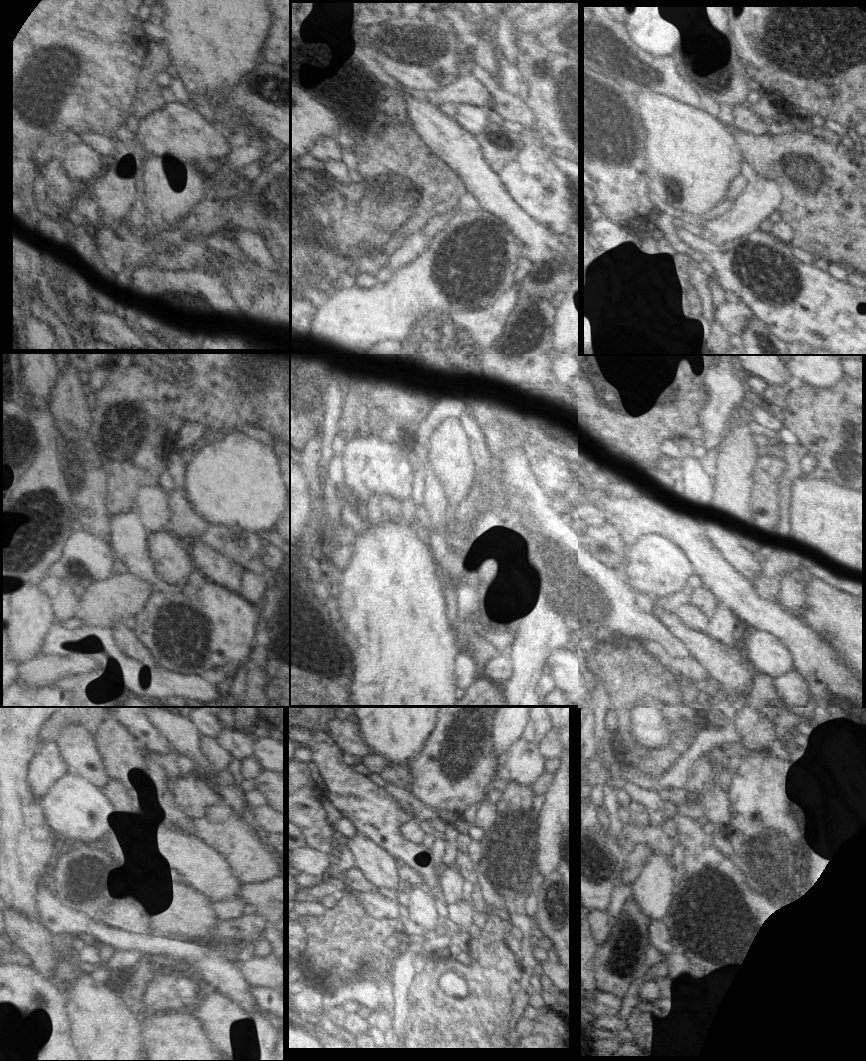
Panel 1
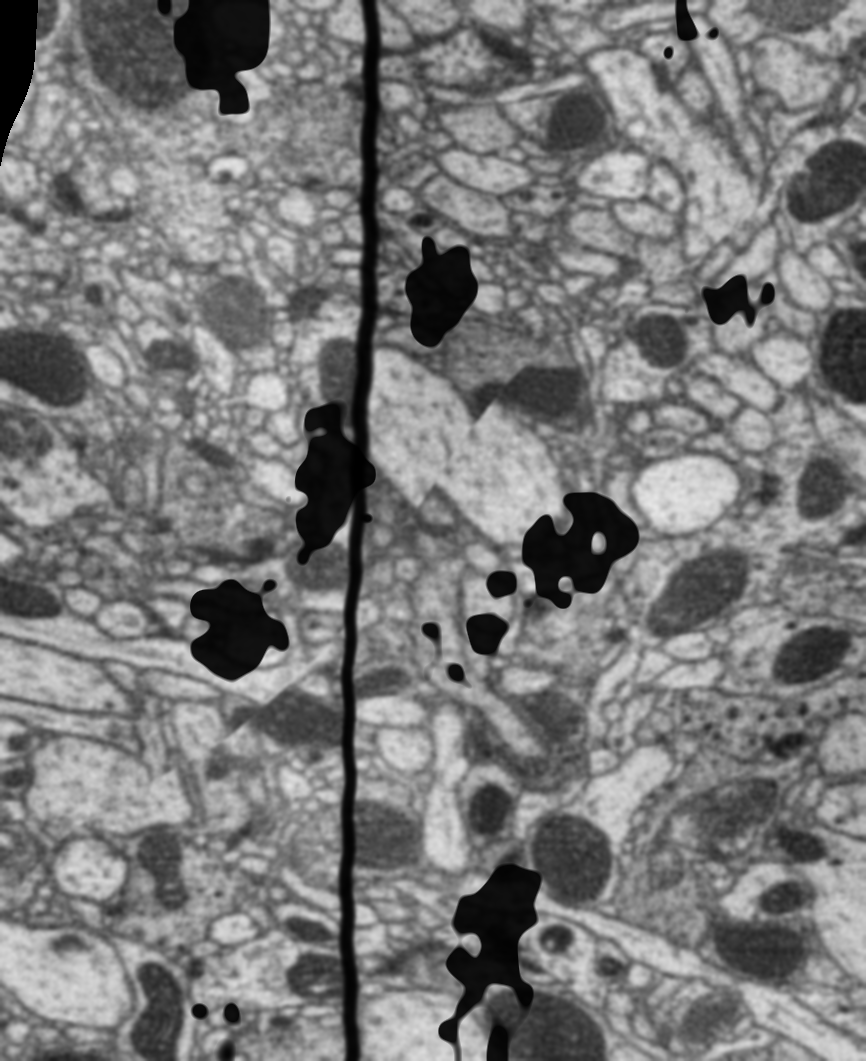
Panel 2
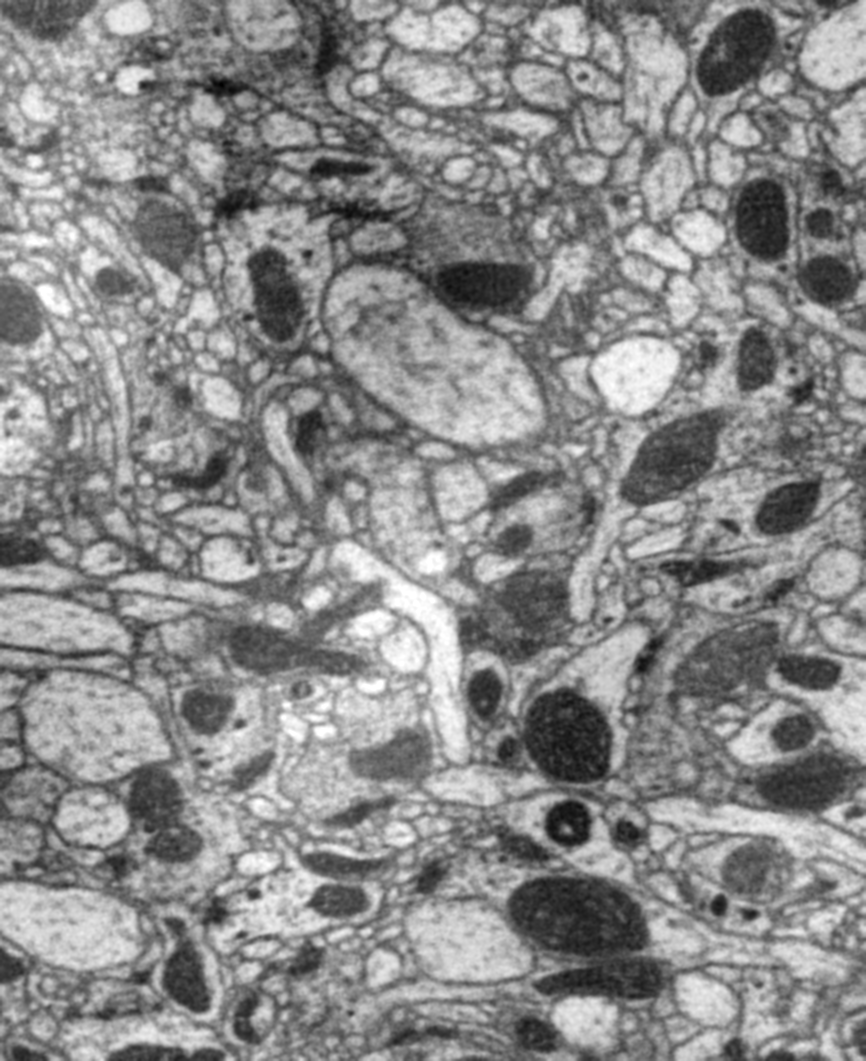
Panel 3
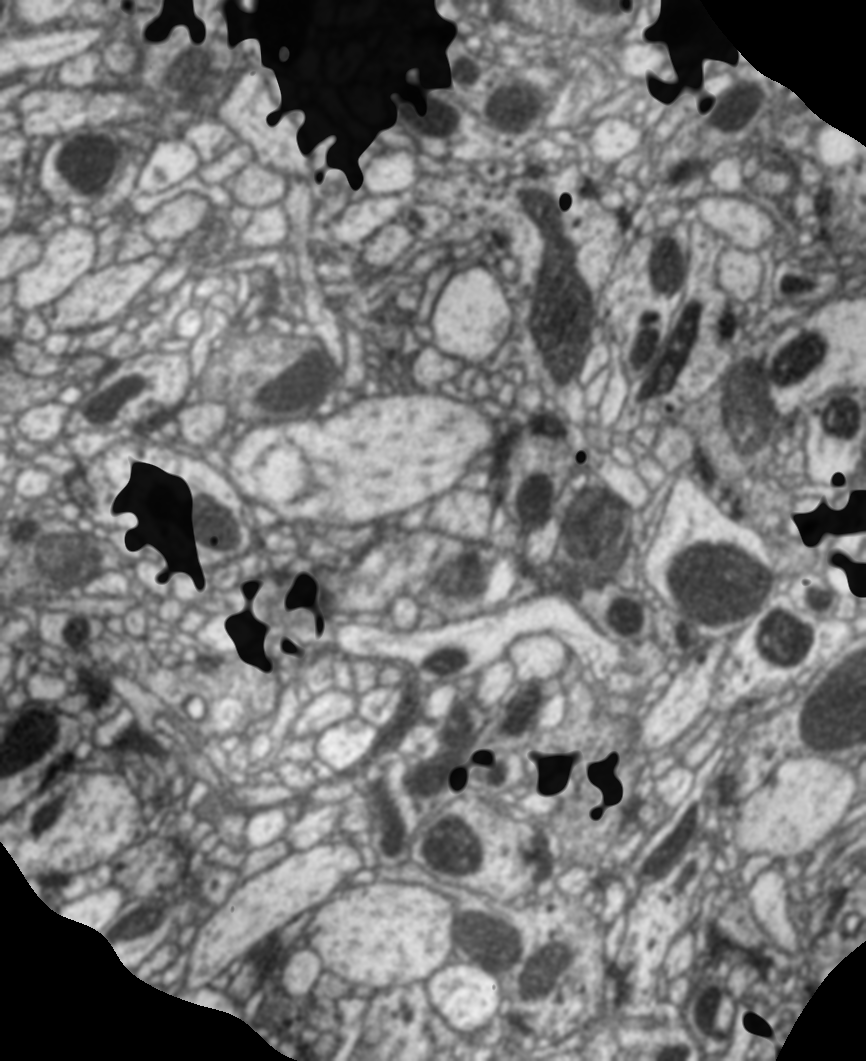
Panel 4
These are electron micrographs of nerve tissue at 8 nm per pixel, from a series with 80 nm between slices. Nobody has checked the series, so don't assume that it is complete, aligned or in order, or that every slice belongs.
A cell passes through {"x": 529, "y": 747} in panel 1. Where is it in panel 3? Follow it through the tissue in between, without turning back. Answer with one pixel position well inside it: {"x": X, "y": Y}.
{"x": 203, "y": 310}

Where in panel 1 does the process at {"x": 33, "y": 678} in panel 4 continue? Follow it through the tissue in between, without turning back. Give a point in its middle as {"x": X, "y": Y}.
{"x": 652, "y": 889}

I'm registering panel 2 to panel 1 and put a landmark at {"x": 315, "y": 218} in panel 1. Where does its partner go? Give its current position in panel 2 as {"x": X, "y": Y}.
{"x": 712, "y": 818}

